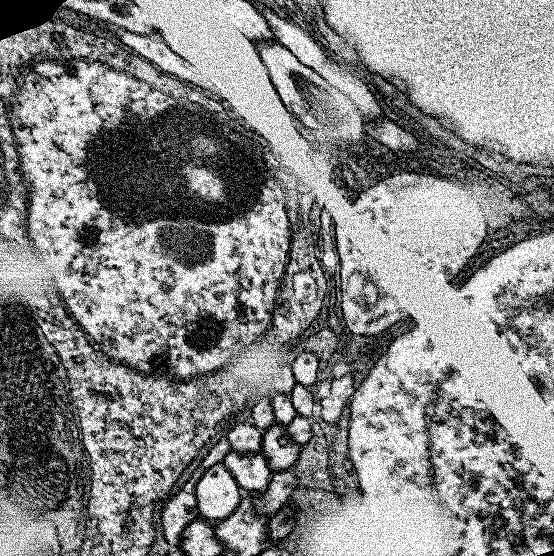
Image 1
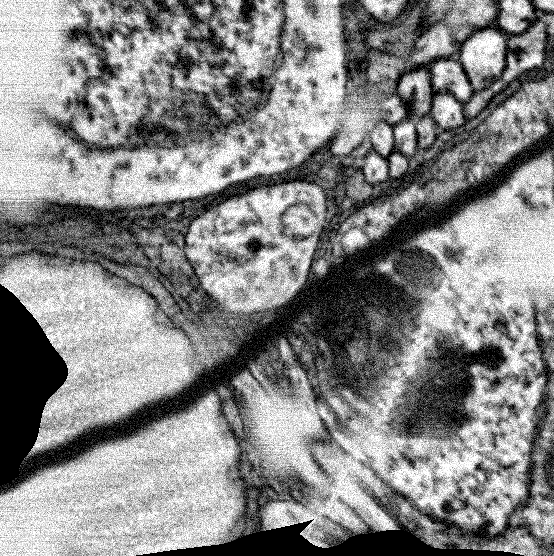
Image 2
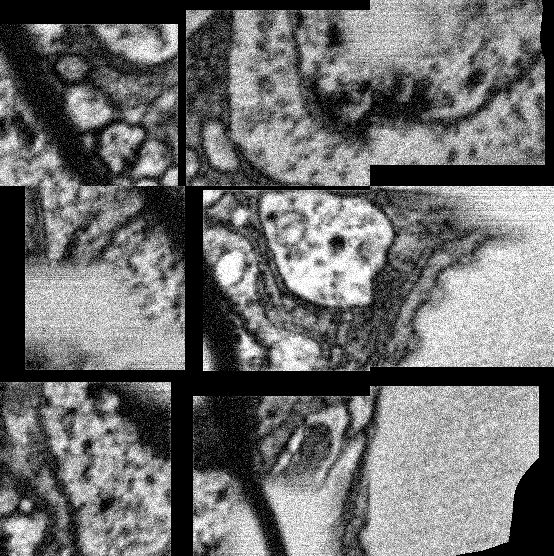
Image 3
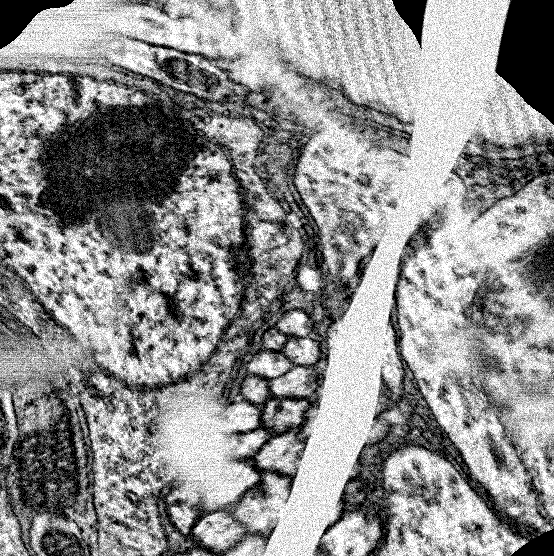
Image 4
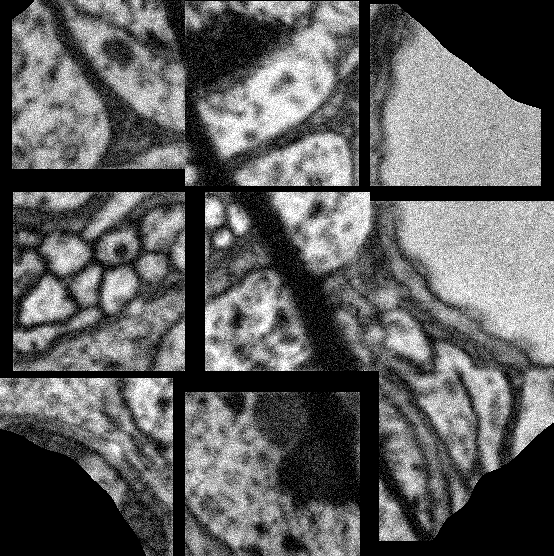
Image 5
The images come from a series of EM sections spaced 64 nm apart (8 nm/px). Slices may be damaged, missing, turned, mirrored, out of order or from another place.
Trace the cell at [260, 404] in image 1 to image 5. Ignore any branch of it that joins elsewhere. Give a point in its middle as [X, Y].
[154, 267]

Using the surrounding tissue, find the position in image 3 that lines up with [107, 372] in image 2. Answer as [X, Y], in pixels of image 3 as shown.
[513, 330]

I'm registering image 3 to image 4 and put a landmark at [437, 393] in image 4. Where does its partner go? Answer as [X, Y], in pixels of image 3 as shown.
[247, 79]

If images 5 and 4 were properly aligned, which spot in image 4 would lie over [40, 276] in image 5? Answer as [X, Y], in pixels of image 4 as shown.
[256, 487]

